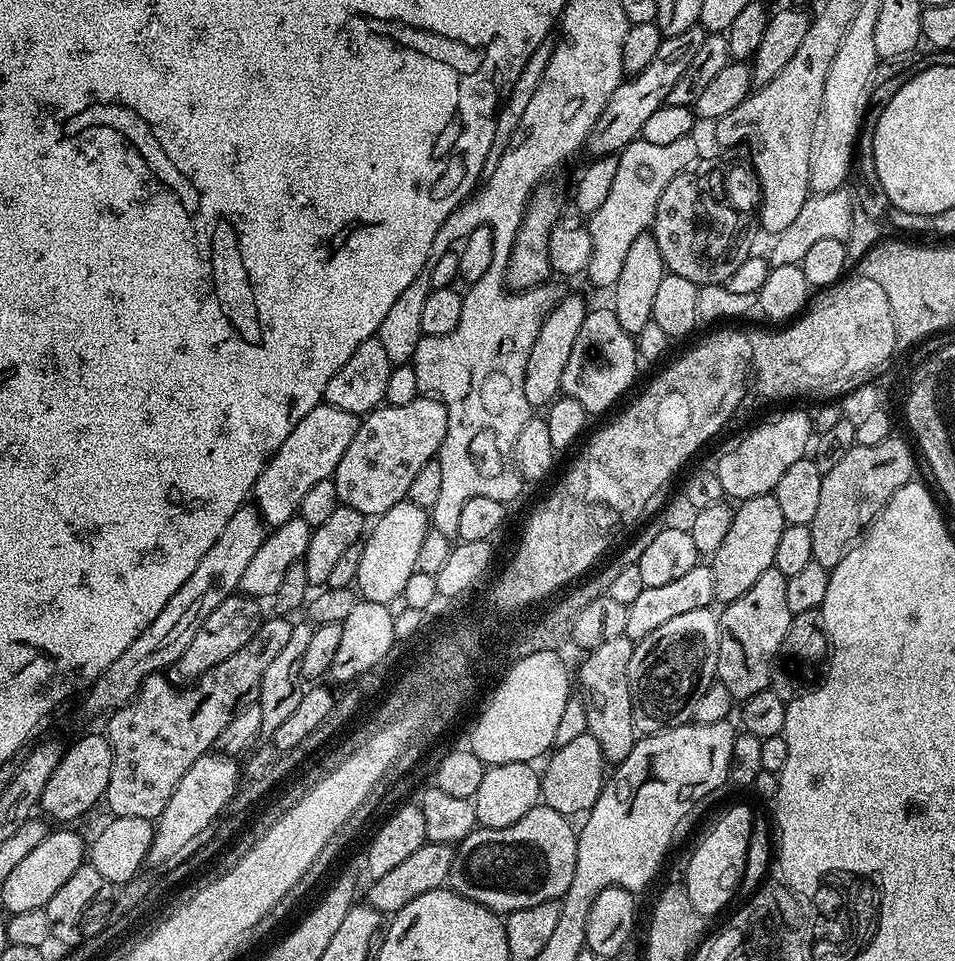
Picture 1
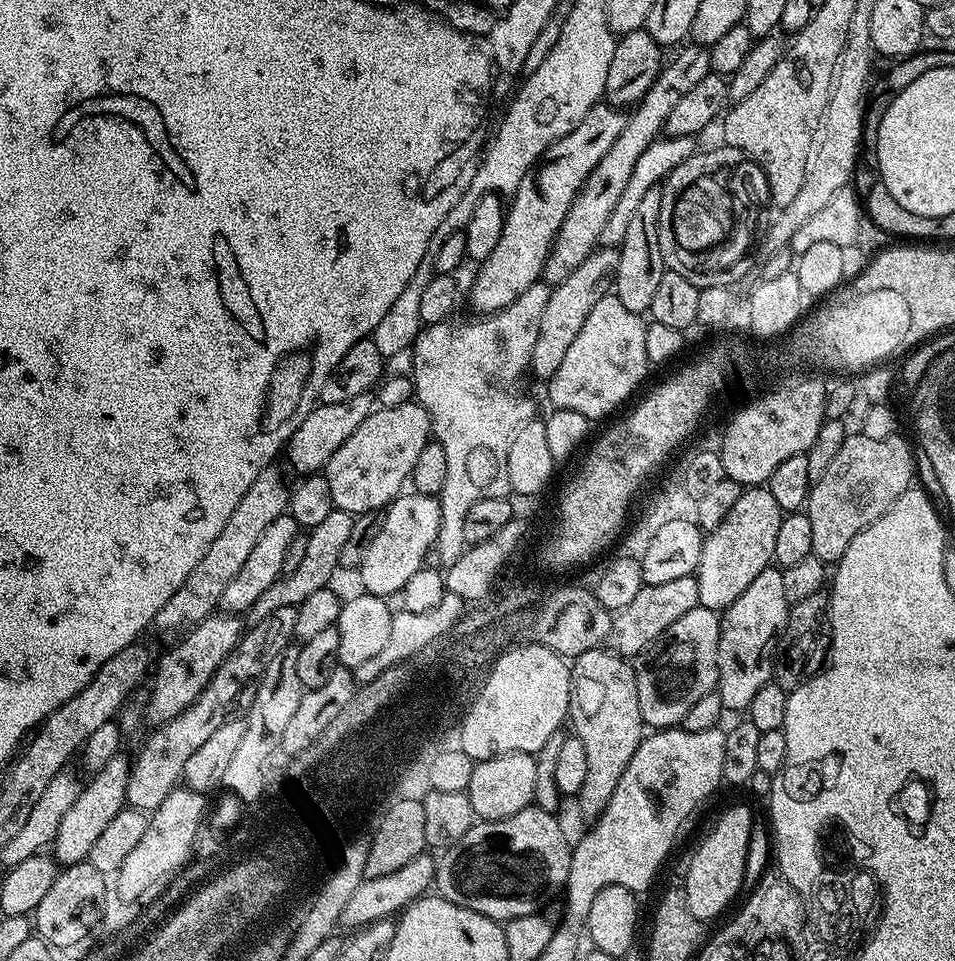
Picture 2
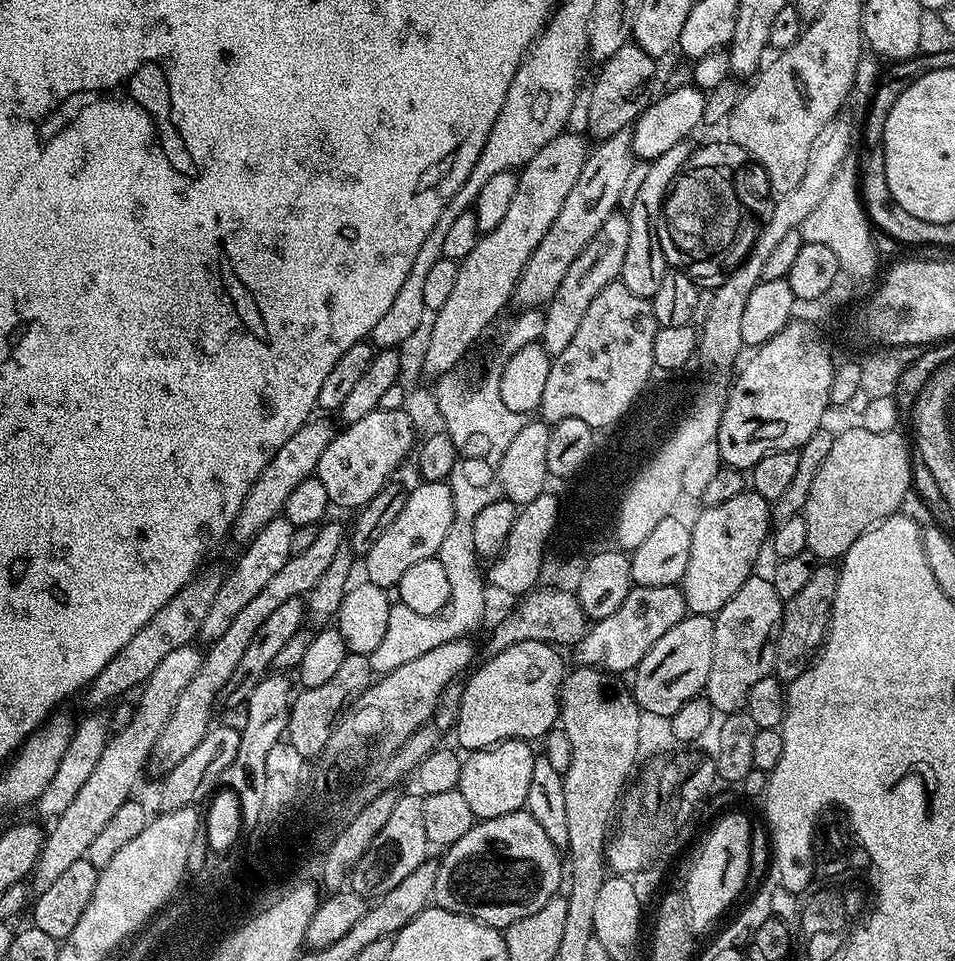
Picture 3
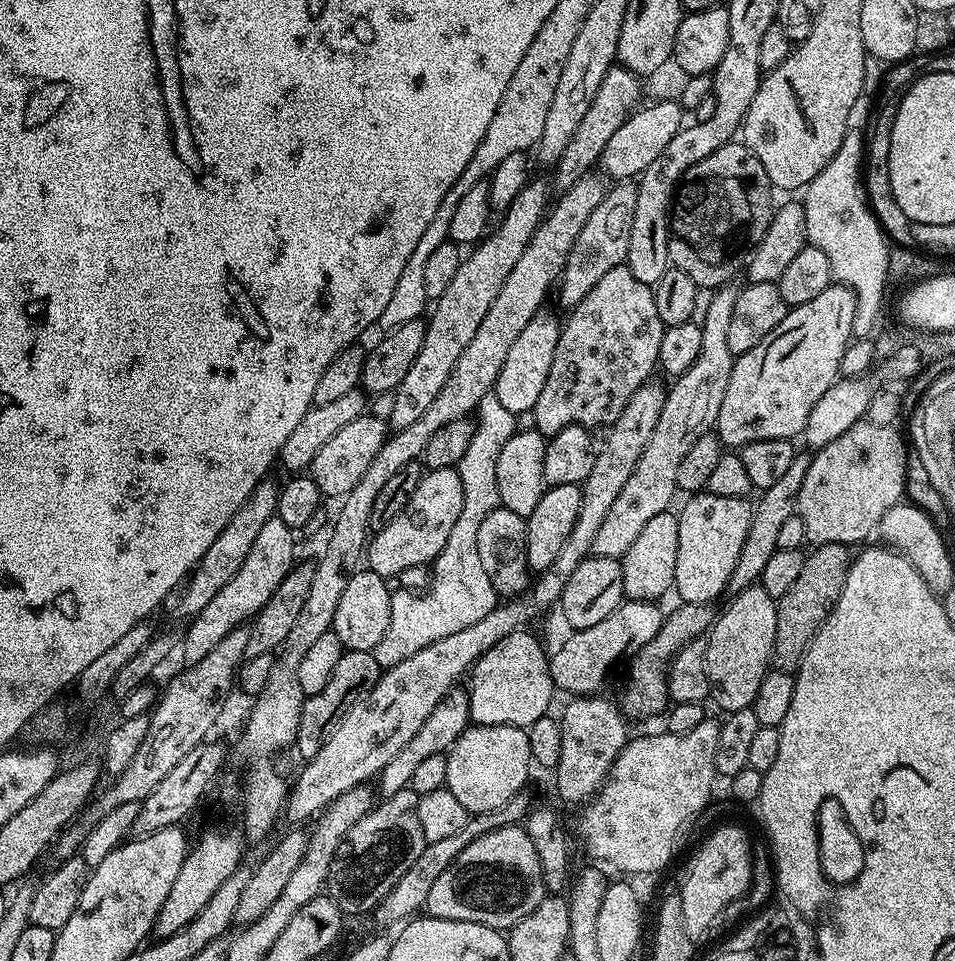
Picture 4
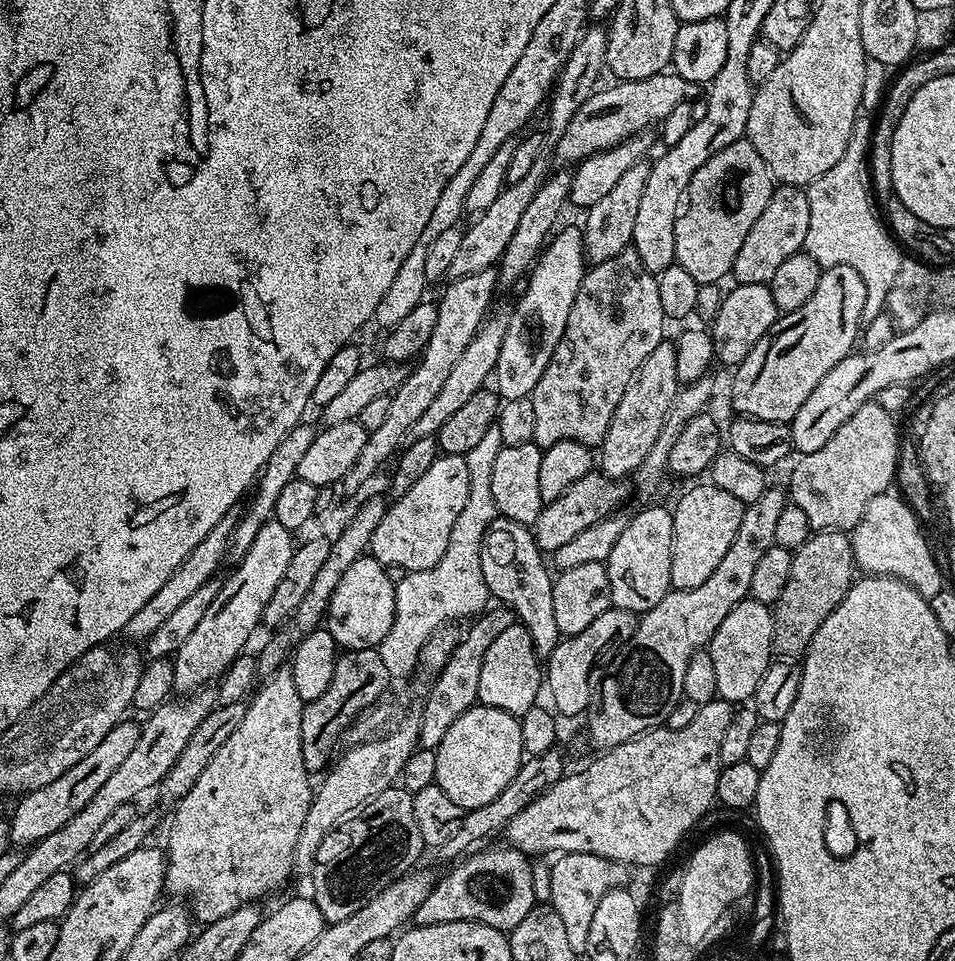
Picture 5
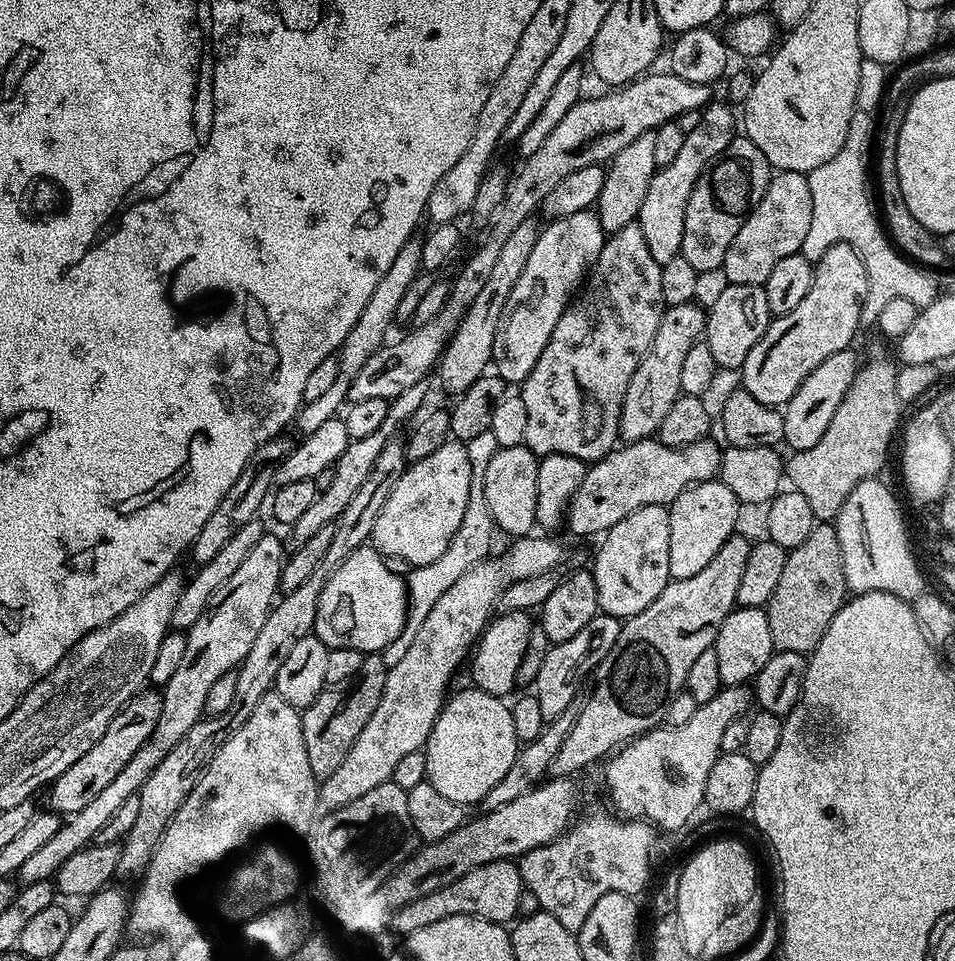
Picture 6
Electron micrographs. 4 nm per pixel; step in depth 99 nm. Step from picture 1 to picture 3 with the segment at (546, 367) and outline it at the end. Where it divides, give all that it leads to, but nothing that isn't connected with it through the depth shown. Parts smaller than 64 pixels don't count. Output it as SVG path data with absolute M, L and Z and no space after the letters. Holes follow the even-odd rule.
M617 210L606 218L606 222L602 222L602 230L598 230L598 234L594 234L594 238L586 242L582 254L574 258L574 263L571 264L570 270L566 270L558 290L554 290L554 298L548 301L542 312L544 325L539 343L550 357L562 354L562 350L566 350L570 338L574 338L578 325L586 315L590 302L594 302L594 298L598 298L598 294L602 294L606 286L619 281L622 261L626 258L626 246L629 242L630 222L623 211Z

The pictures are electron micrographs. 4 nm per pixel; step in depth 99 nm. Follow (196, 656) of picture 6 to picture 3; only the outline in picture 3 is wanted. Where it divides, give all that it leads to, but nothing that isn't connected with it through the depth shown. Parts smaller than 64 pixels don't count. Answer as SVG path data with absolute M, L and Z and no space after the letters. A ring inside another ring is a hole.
M281 514L266 522L266 526L258 530L256 537L247 541L245 548L248 549L237 558L232 573L221 579L218 594L214 594L214 602L206 614L206 622L202 622L199 634L201 641L211 642L222 638L222 633L230 626L230 622L234 622L235 616L261 592L262 586L266 586L266 582L270 582L274 574L278 574L278 570L282 570L282 566L286 566L294 551L290 546L292 531L292 524Z

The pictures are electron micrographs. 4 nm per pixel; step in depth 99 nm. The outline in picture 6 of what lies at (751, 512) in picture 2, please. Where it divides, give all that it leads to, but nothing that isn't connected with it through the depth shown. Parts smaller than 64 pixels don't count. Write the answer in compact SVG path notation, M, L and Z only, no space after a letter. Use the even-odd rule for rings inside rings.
M720 479L707 480L701 484L691 484L686 491L674 498L668 513L670 514L670 577L674 580L691 578L699 574L722 550L729 538L737 531L742 505L734 498L730 486Z

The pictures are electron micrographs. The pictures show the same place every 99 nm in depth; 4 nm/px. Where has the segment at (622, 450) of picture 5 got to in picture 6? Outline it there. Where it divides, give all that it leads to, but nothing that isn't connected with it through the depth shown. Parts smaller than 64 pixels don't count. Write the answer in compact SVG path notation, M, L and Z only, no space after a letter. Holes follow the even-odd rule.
M674 304L664 309L662 322L658 322L658 334L654 334L654 342L650 350L638 362L638 370L634 370L634 378L630 378L630 386L626 390L626 398L620 415L620 440L646 440L655 437L662 426L662 418L670 406L682 394L682 365L690 346L694 346L703 337L706 312L700 304Z

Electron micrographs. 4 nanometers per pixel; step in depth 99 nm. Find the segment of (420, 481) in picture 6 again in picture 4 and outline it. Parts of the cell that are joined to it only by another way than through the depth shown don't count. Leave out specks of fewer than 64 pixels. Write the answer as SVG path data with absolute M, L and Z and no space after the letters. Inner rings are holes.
M456 468L425 471L414 494L401 512L383 525L366 545L367 571L385 578L399 578L410 567L428 566L446 546L454 522L462 514L462 478Z

